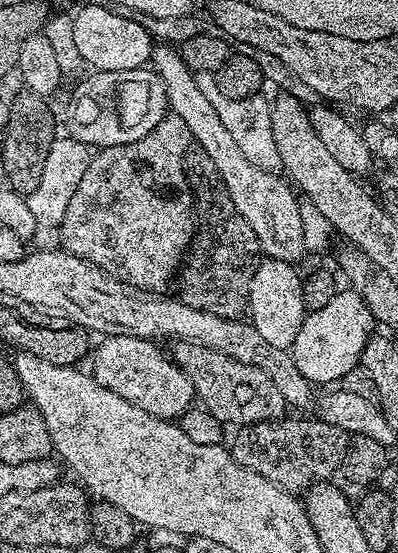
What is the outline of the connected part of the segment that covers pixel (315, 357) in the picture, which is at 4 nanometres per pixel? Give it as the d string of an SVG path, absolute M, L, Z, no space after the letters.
M350 288L338 289L335 300L330 300L324 308L310 310L301 321L295 336L291 353L299 372L311 384L317 382L340 383L347 372L358 369L359 359L367 340L374 333L375 321L367 304Z

